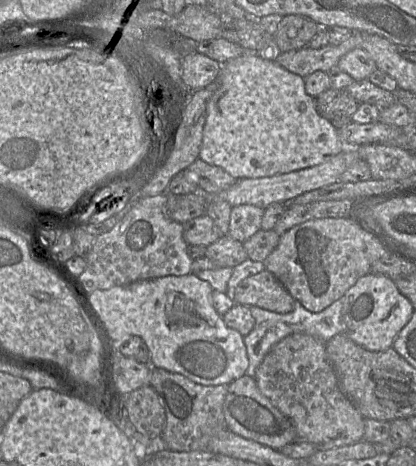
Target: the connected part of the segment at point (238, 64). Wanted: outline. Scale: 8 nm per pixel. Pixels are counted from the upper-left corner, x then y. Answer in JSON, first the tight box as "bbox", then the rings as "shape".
{"bbox":[199,52,345,179],"shape":[[[244,52],[222,64],[218,88],[207,104],[199,153],[203,161],[221,167],[237,179],[263,178],[317,166],[345,148],[339,131],[317,112],[316,98],[306,93],[304,78],[254,52]]]}

